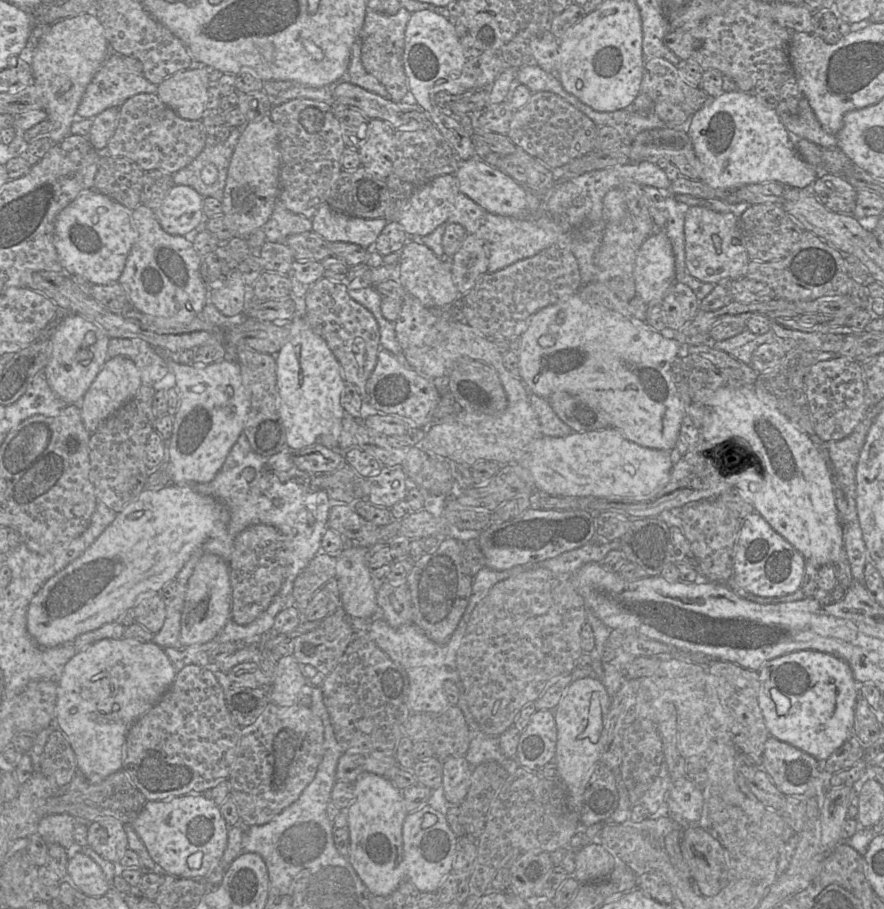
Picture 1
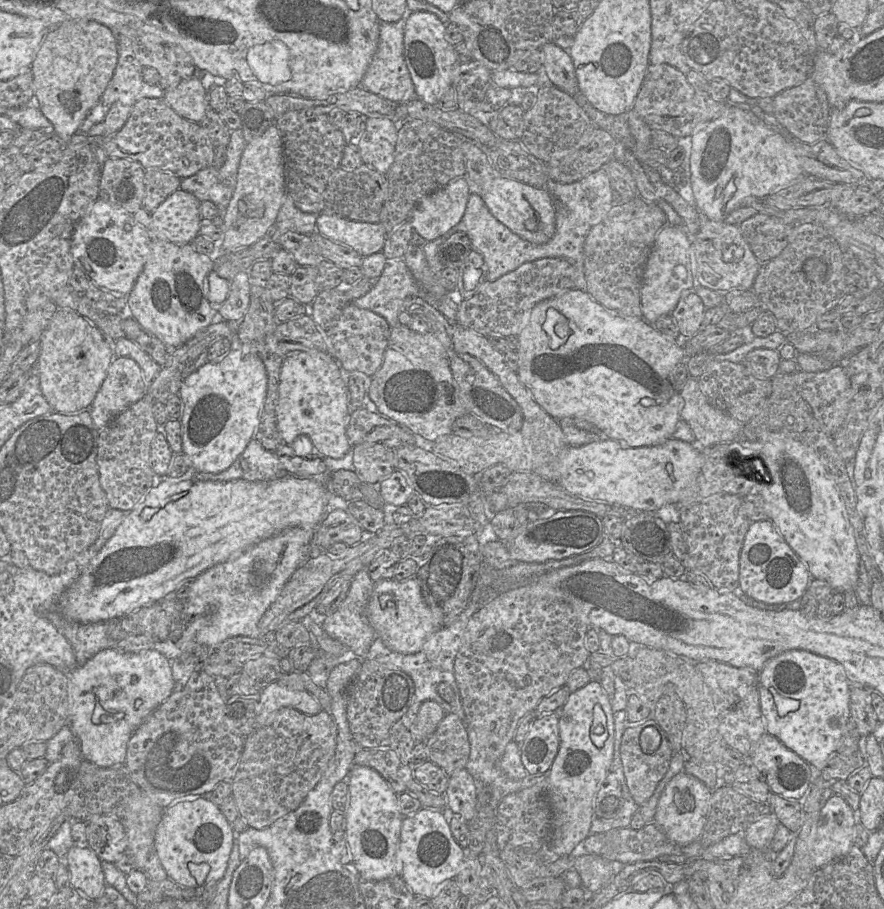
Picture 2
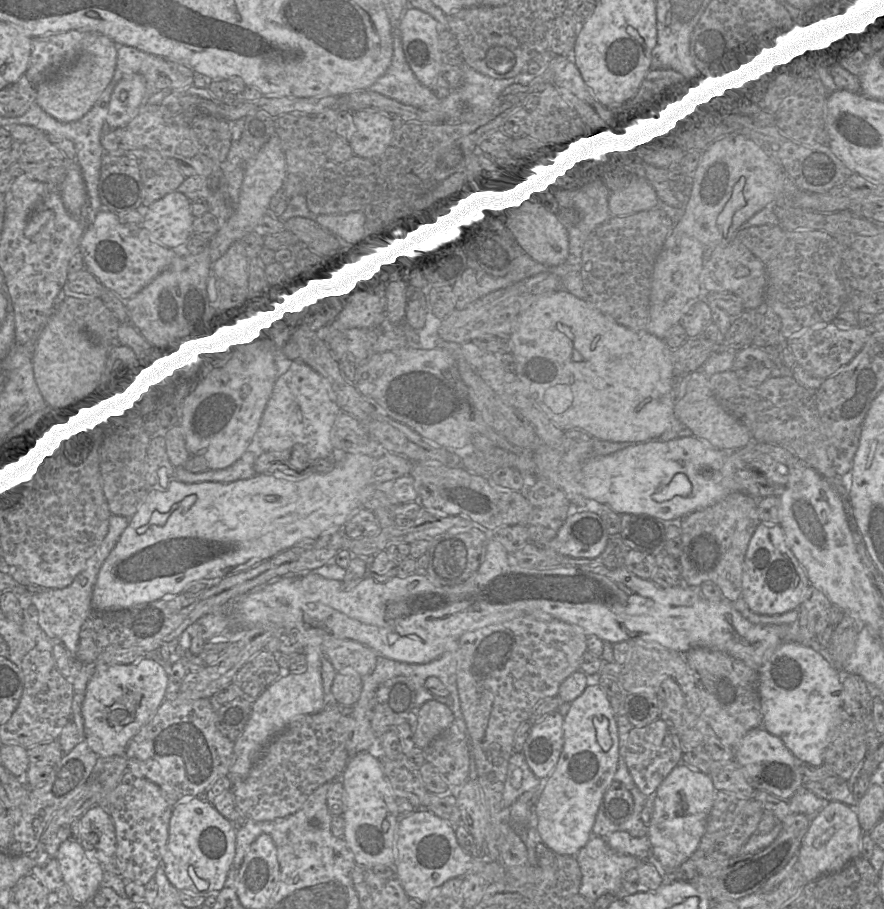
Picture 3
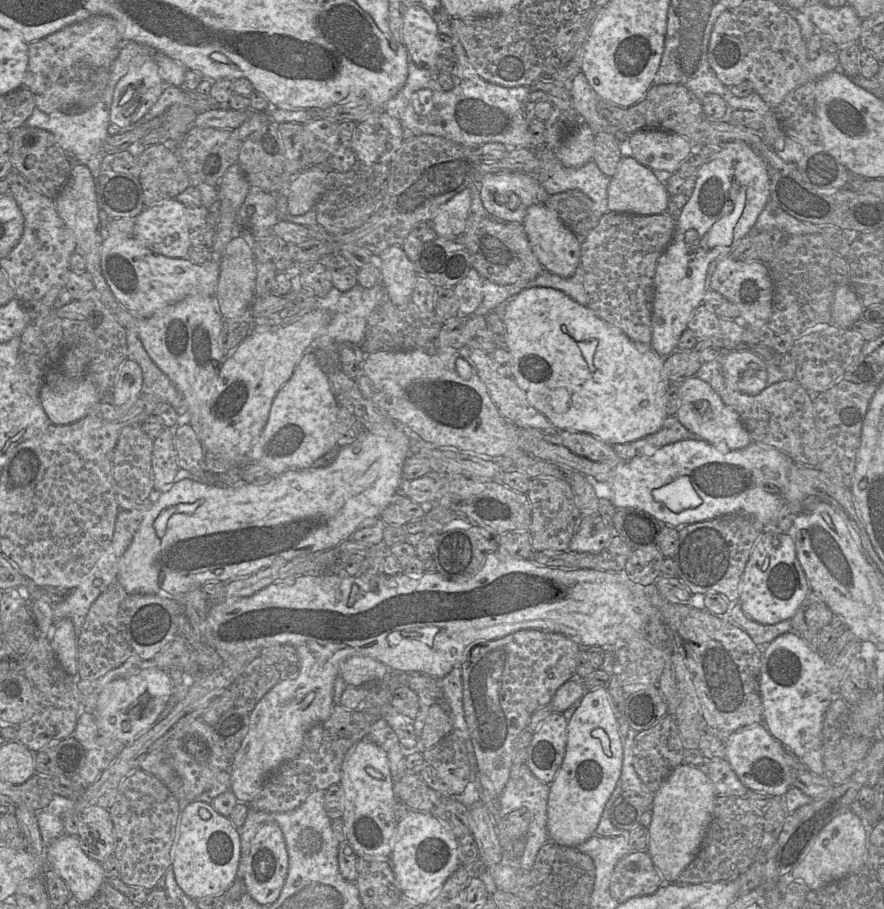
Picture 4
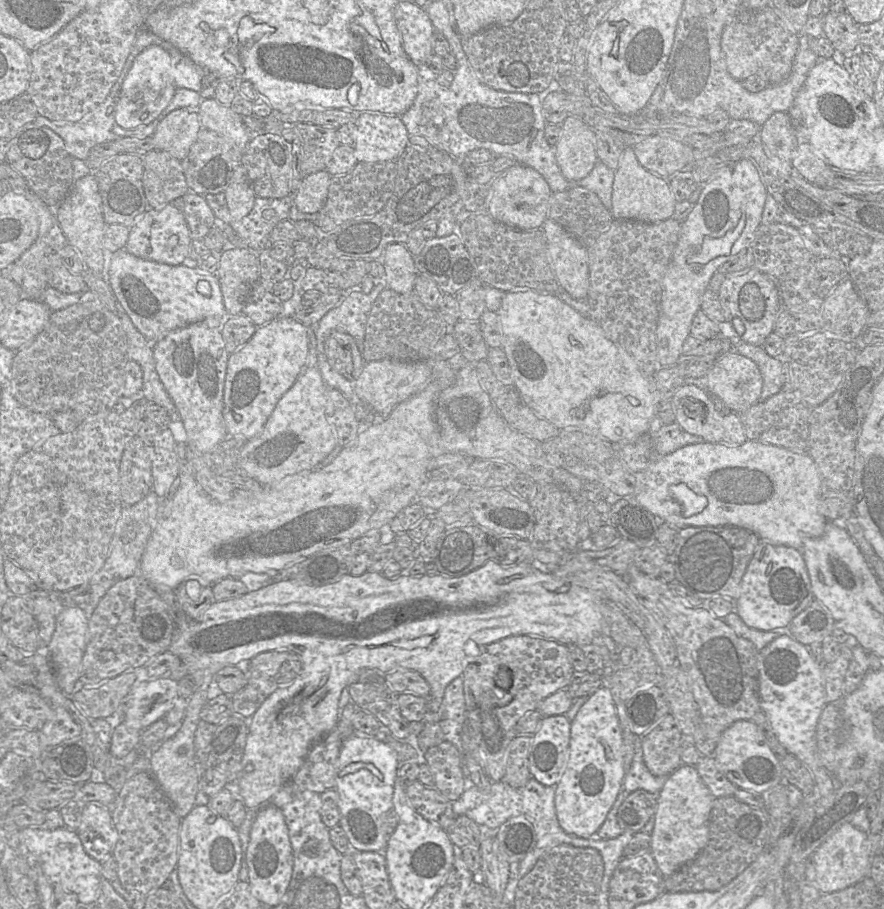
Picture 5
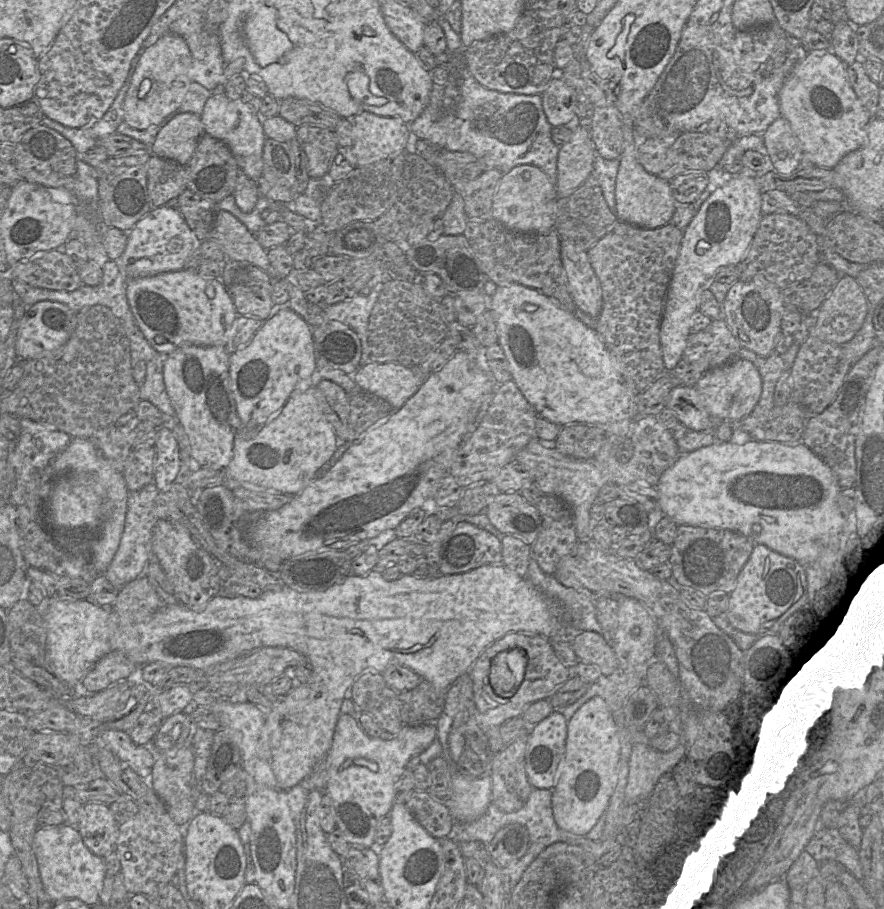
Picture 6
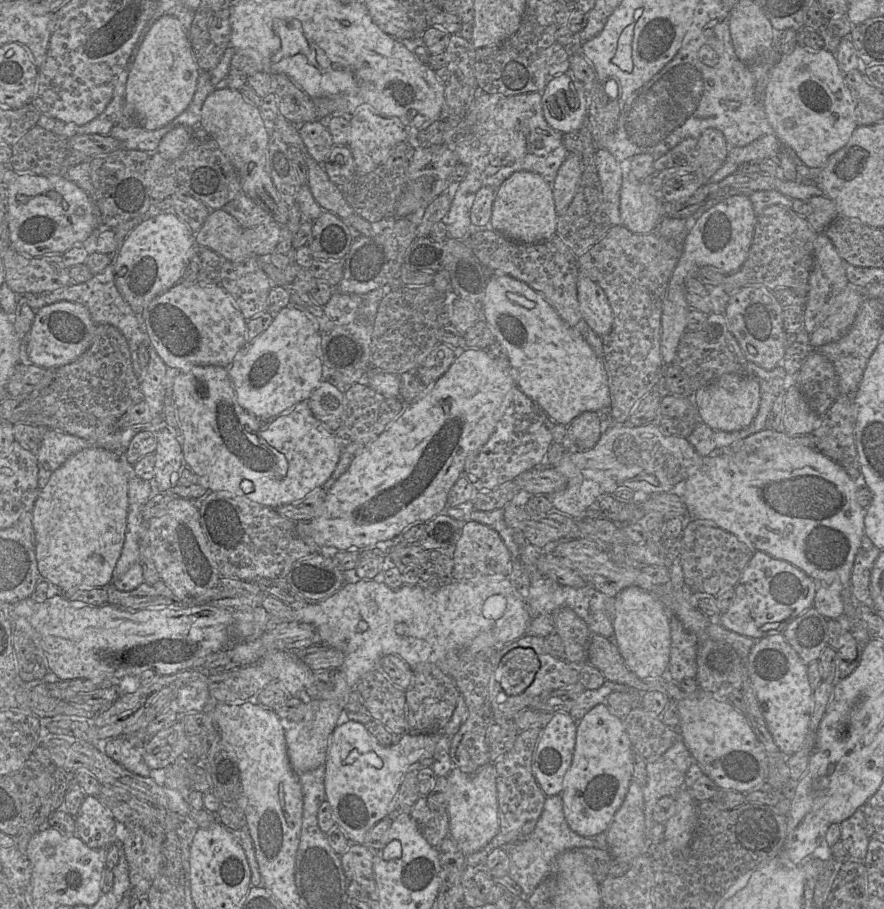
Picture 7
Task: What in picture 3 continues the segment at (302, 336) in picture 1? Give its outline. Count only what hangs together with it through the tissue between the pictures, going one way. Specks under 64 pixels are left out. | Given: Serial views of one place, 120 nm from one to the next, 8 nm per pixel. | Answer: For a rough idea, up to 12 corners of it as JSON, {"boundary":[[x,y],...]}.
{"boundary":[[294,360],[247,450],[291,449],[304,471],[334,451],[340,412],[324,378]]}

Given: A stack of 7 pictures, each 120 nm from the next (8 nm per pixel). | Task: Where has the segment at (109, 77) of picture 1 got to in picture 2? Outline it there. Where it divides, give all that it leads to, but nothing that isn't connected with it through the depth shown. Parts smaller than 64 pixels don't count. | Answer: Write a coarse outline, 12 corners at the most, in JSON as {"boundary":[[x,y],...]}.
{"boundary":[[119,48],[114,74],[77,133],[103,122],[115,102],[164,98],[143,79],[143,65]]}

